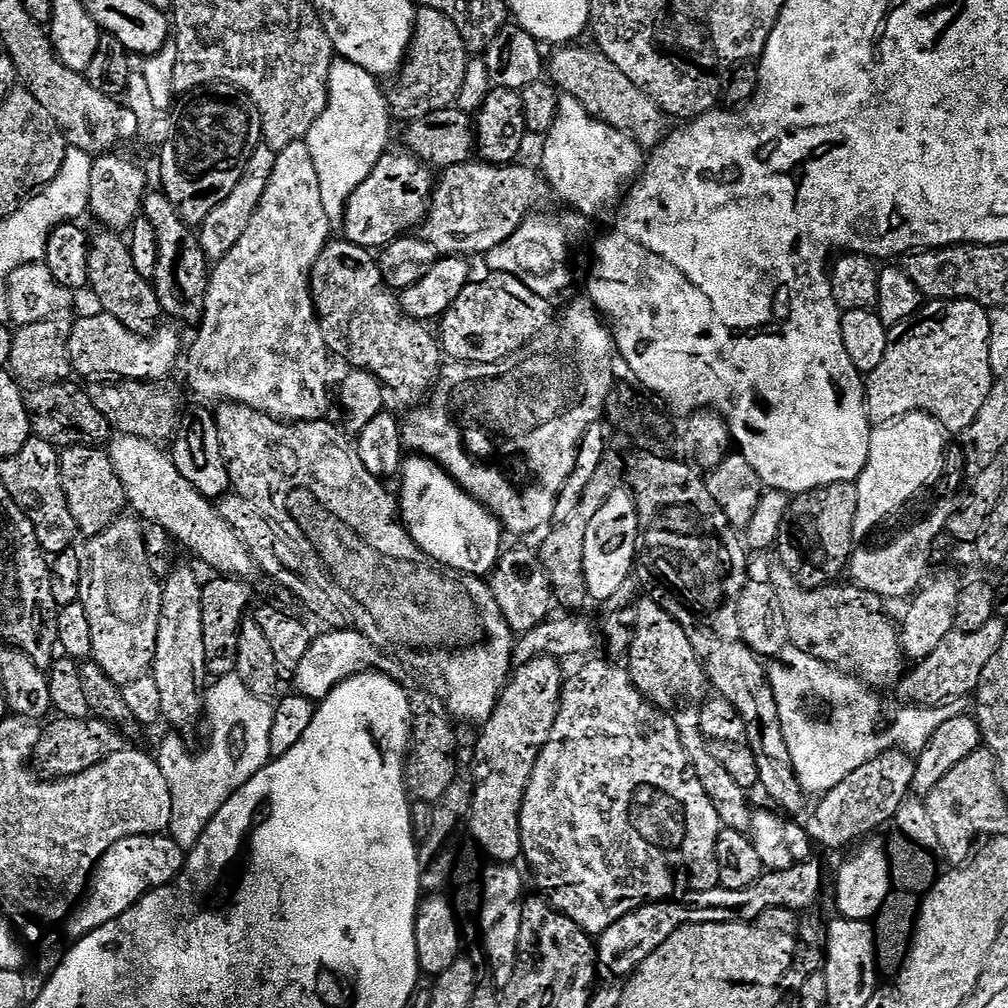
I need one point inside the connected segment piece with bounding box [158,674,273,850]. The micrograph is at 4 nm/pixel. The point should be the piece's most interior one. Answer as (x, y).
(199, 785)

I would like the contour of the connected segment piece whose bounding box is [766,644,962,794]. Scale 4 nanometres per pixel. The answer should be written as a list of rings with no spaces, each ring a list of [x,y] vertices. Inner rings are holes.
[[[791,644],[780,652],[773,664],[773,668],[767,669],[766,675],[778,702],[779,722],[782,724],[782,734],[786,746],[789,747],[791,761],[794,762],[796,777],[808,794],[829,792],[834,786],[838,786],[838,782],[854,774],[858,766],[878,758],[883,752],[896,749],[909,754],[920,753],[930,742],[934,730],[942,726],[942,722],[950,722],[950,718],[961,715],[962,712],[961,705],[953,702],[939,706],[900,706],[904,708],[898,709],[893,716],[887,716],[875,691],[869,690],[855,676],[845,674]],[[813,680],[820,680],[820,686],[816,686]],[[823,696],[830,706],[830,713],[816,714],[816,700],[822,699]],[[851,704],[856,704],[852,712],[848,709]]]

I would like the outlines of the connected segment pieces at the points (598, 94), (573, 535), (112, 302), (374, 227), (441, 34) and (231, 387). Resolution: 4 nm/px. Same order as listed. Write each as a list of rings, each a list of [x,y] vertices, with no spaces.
[[[560,46],[553,51],[556,53],[546,64],[551,83],[565,97],[580,103],[594,119],[624,132],[643,146],[655,145],[666,132],[666,117],[660,107],[641,88],[634,86],[634,82],[630,82],[630,78],[626,78],[603,52],[592,46],[574,47],[578,46]]]
[[[606,450],[602,454],[602,462],[598,462],[598,470],[590,477],[586,490],[582,490],[582,498],[577,508],[561,520],[555,521],[543,533],[544,541],[538,547],[540,564],[548,574],[548,580],[552,583],[552,591],[555,599],[560,600],[568,608],[580,608],[584,600],[589,599],[588,587],[584,585],[584,547],[586,546],[586,530],[590,530],[590,518],[598,514],[602,502],[610,498],[616,489],[621,487],[622,479],[626,474],[626,456],[620,452]]]
[[[100,230],[91,237],[88,245],[88,283],[90,292],[96,295],[97,302],[101,304],[99,307],[118,318],[126,330],[145,338],[155,333],[162,320],[160,299],[150,281],[134,270],[127,243],[115,231]]]
[[[407,150],[385,151],[383,158],[370,170],[370,178],[350,194],[342,221],[343,239],[369,250],[379,250],[401,236],[419,229],[432,200],[434,176],[429,165]]]
[[[421,7],[412,26],[412,40],[399,69],[396,93],[390,96],[391,115],[403,122],[411,122],[431,112],[453,107],[466,80],[469,61],[470,49],[462,34],[458,34],[454,22],[438,10]]]
[[[297,142],[279,149],[276,152],[276,161],[274,162],[274,174],[270,174],[270,182],[266,186],[266,194],[262,194],[262,202],[258,206],[258,210],[254,210],[254,218],[250,218],[250,226],[246,226],[246,234],[242,234],[242,238],[238,238],[238,244],[234,246],[234,250],[230,250],[230,254],[226,254],[226,258],[215,261],[214,267],[211,269],[208,277],[208,292],[204,296],[204,310],[202,313],[202,319],[198,325],[198,331],[200,333],[196,336],[196,341],[192,344],[192,349],[187,349],[186,360],[188,356],[188,384],[201,396],[204,400],[216,400],[215,402],[227,402],[229,404],[245,404],[246,406],[253,408],[254,410],[266,414],[267,416],[273,416],[275,420],[283,420],[285,422],[307,422],[309,420],[319,420],[325,415],[324,412],[328,408],[328,360],[330,361],[330,353],[323,342],[322,330],[319,329],[319,324],[316,318],[315,304],[312,301],[311,282],[309,280],[312,275],[312,268],[315,266],[319,255],[322,254],[325,247],[327,247],[330,241],[330,225],[326,218],[326,210],[322,210],[322,192],[318,186],[318,176],[314,174],[314,162],[310,158],[310,150],[307,143]]]

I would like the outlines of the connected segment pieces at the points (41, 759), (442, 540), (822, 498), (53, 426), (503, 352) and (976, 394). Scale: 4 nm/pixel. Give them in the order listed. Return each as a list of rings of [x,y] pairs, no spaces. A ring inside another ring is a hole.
[[[56,718],[40,736],[40,741],[30,748],[30,764],[37,777],[44,780],[70,780],[94,766],[104,764],[106,758],[125,751],[124,736],[117,725],[89,718]],[[36,767],[36,768],[35,768]]]
[[[415,454],[409,455],[402,465],[402,477],[403,476],[404,481],[400,484],[400,496],[398,492],[398,516],[404,527],[407,529],[409,538],[411,538],[413,542],[415,542],[416,545],[419,546],[431,560],[433,560],[433,562],[443,566],[445,569],[455,570],[457,573],[467,574],[469,576],[479,576],[481,578],[487,577],[492,569],[496,567],[496,564],[499,562],[502,555],[502,547],[500,548],[500,532],[502,533],[502,528],[493,518],[492,514],[488,512],[487,509],[481,507],[472,496],[462,491],[462,489],[448,477],[447,472],[437,467],[432,461],[425,460],[423,456],[417,456]]]
[[[855,483],[831,484],[815,488],[809,492],[801,492],[791,497],[791,504],[781,524],[776,552],[780,554],[779,563],[791,571],[792,577],[803,588],[823,588],[824,585],[835,581],[840,571],[849,567],[854,555],[854,518],[858,510],[858,490]]]
[[[68,382],[41,384],[27,393],[28,417],[32,423],[33,437],[50,442],[58,450],[74,446],[103,445],[110,436],[110,427],[106,418],[90,402],[87,391],[83,387],[64,383]]]
[[[497,272],[485,277],[481,284],[469,282],[452,307],[439,317],[438,341],[443,355],[449,361],[496,364],[507,356],[515,356],[519,348],[525,348],[553,323],[554,312],[552,316],[548,296],[534,294],[534,290],[510,274]]]
[[[934,300],[925,303],[920,311],[915,312],[906,322],[898,322],[898,326],[888,329],[886,354],[878,365],[878,370],[867,373],[866,376],[864,404],[868,408],[868,419],[873,425],[889,424],[891,420],[897,420],[899,416],[905,416],[911,412],[929,412],[944,427],[945,433],[960,432],[960,434],[964,434],[974,422],[974,418],[978,418],[978,410],[982,410],[982,402],[986,402],[993,383],[994,377],[990,370],[990,318],[988,317],[988,309],[969,300]]]

